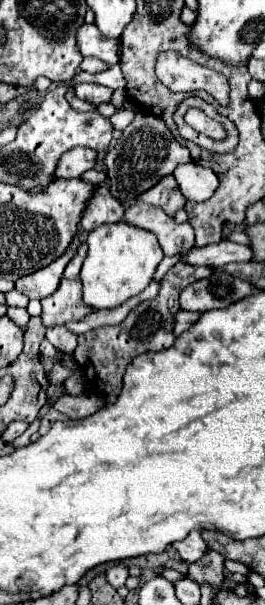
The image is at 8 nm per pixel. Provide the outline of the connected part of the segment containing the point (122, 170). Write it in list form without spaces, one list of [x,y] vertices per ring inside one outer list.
[[[147,113],[135,115],[133,123],[123,131],[117,145],[111,147],[111,151],[103,159],[103,163],[107,165],[105,173],[109,179],[111,195],[121,203],[131,203],[143,191],[159,183],[165,175],[171,175],[177,165],[189,161],[191,161],[189,149],[175,141],[173,133],[167,129],[167,125],[161,119],[155,119],[153,115]]]

